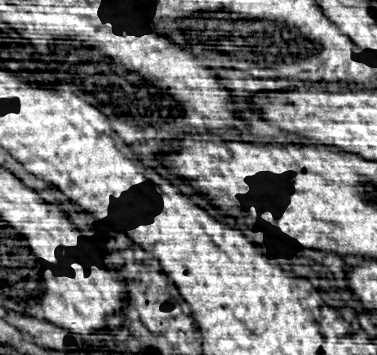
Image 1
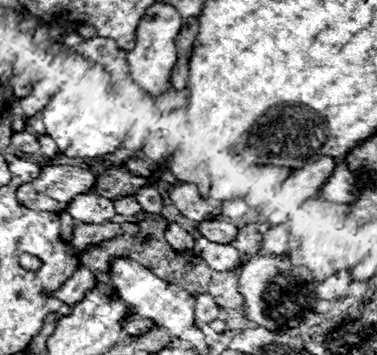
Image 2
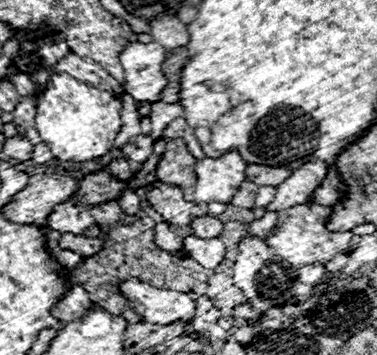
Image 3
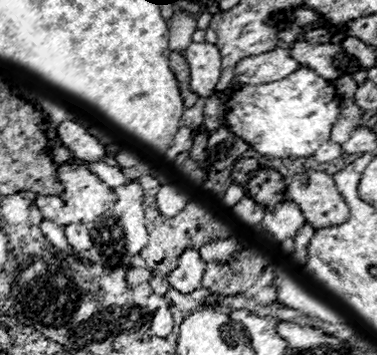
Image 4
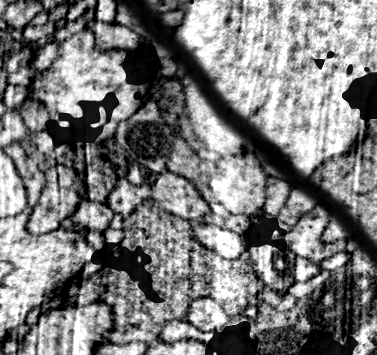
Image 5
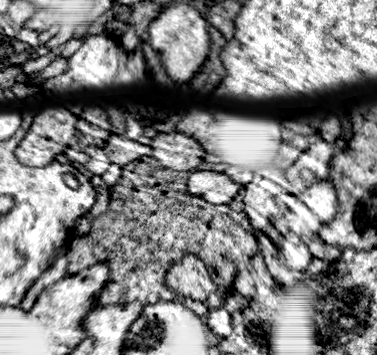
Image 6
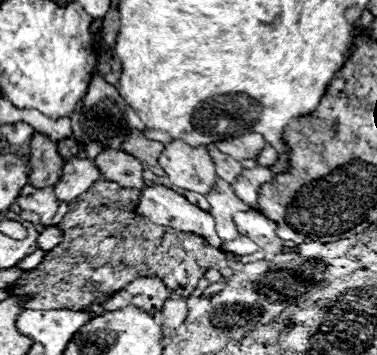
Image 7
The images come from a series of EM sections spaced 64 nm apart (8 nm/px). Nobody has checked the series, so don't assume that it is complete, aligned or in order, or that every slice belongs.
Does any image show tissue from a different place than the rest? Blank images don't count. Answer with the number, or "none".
1

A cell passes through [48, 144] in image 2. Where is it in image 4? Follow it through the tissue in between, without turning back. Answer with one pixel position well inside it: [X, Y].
[328, 151]

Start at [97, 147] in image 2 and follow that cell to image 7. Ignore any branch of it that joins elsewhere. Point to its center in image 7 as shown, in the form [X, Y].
[39, 49]

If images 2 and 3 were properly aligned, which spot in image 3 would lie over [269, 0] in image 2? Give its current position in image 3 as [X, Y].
[257, 4]

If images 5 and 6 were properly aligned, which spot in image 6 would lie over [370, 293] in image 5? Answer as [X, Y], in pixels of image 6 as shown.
[366, 306]

